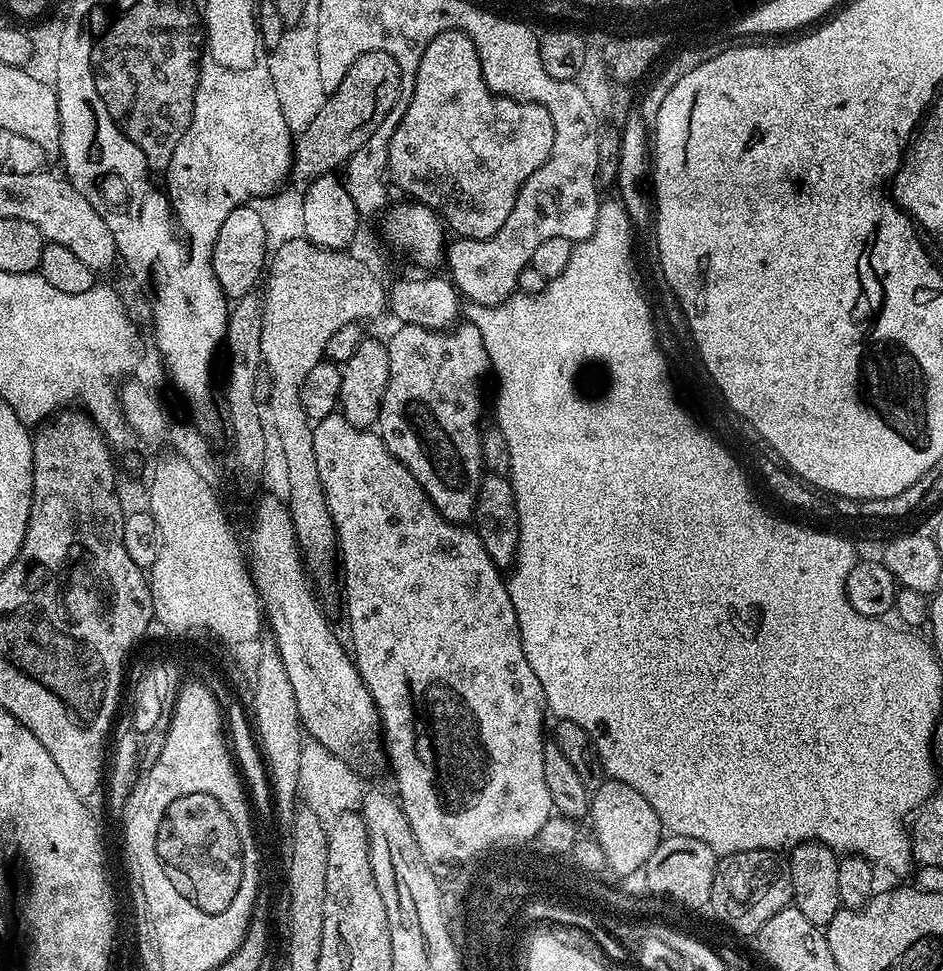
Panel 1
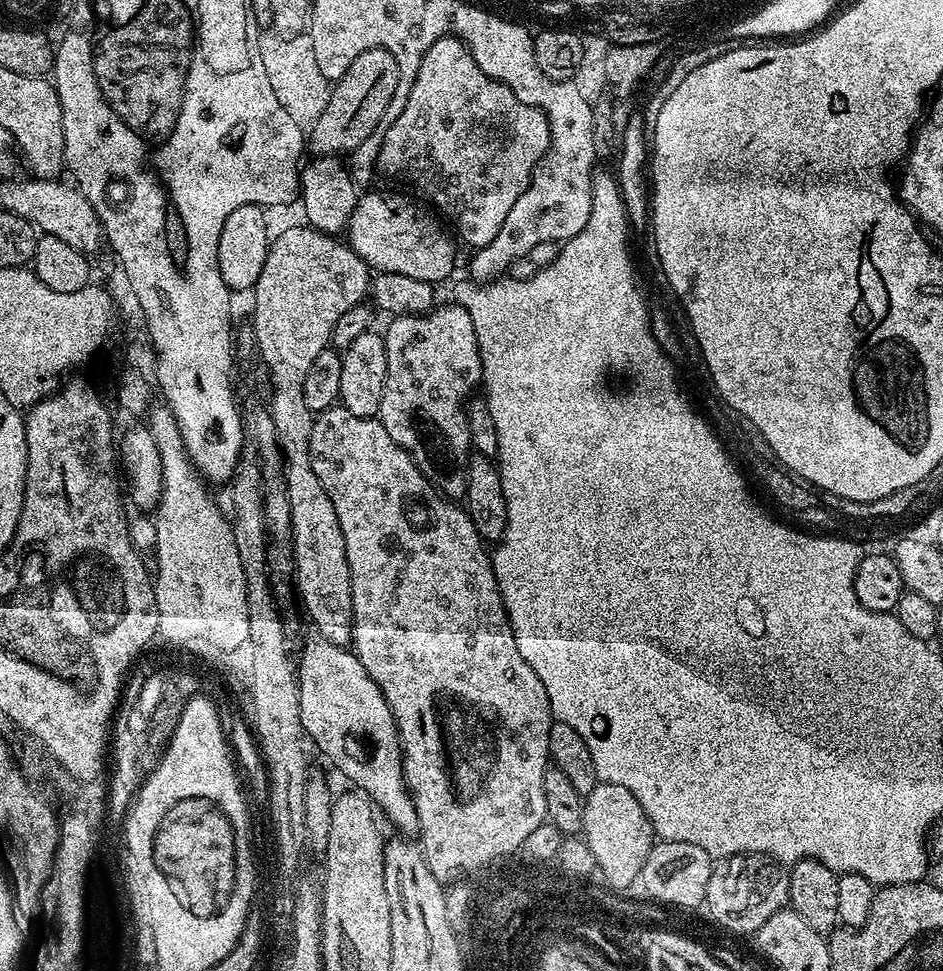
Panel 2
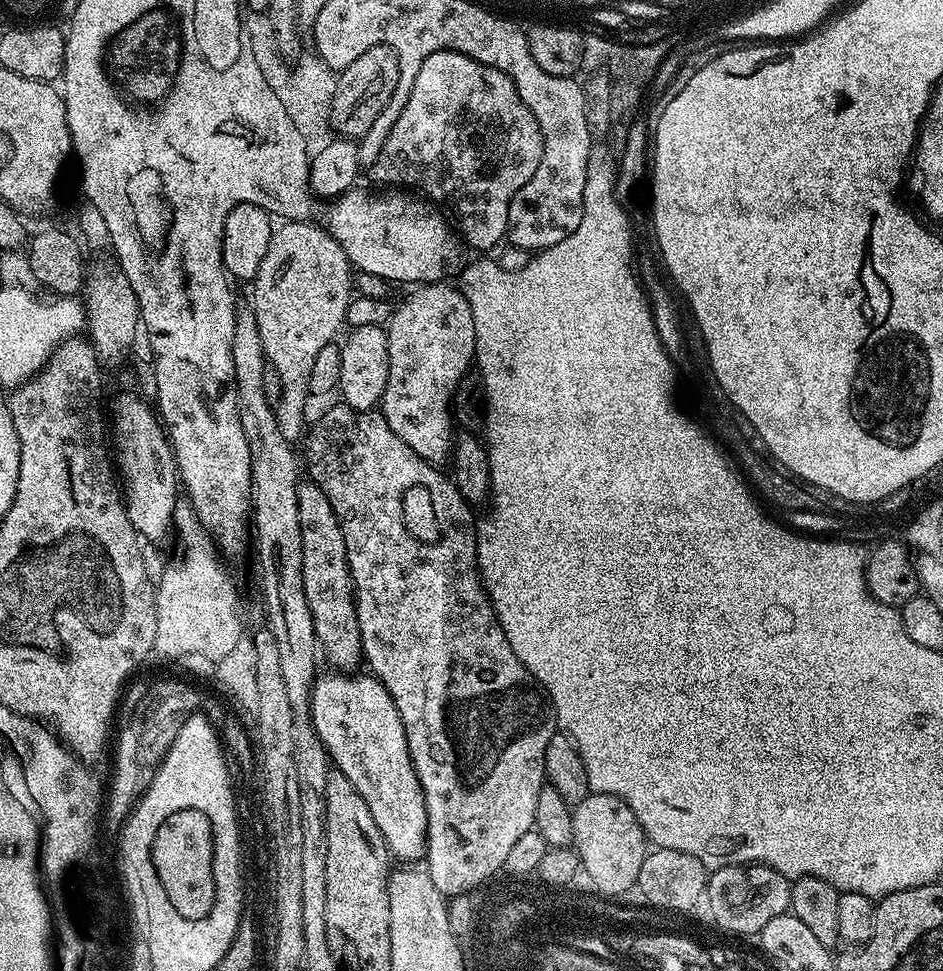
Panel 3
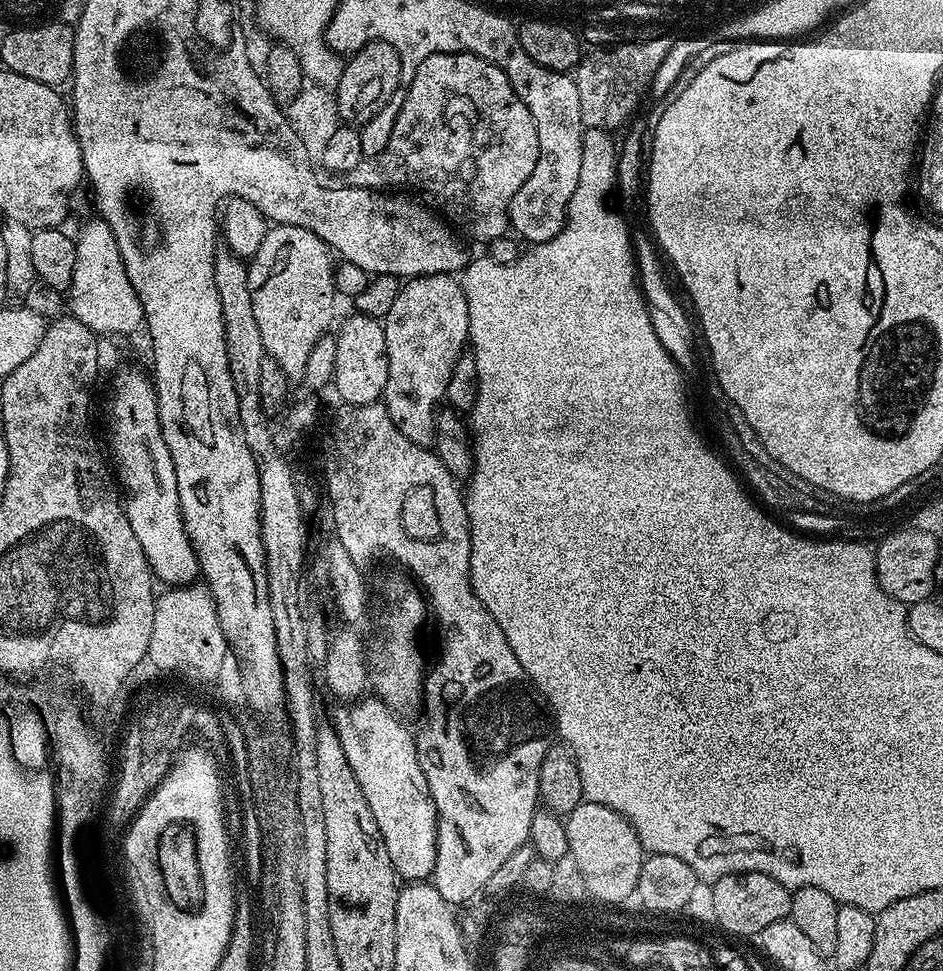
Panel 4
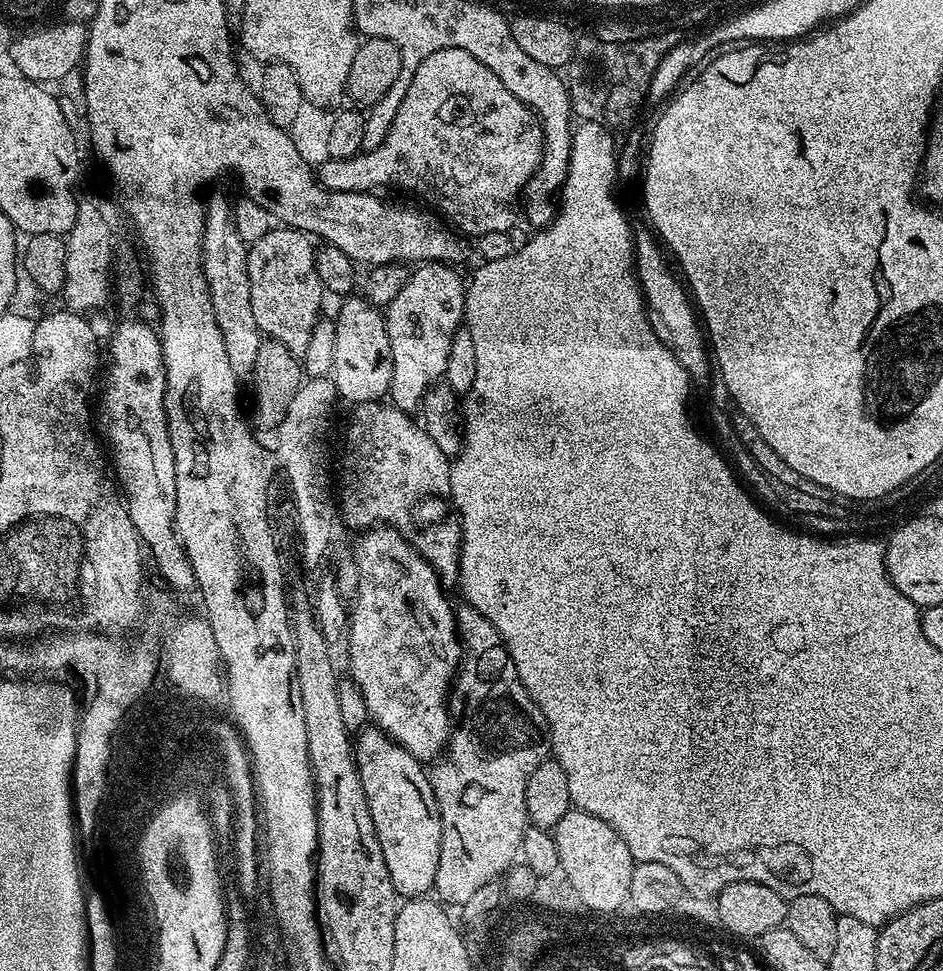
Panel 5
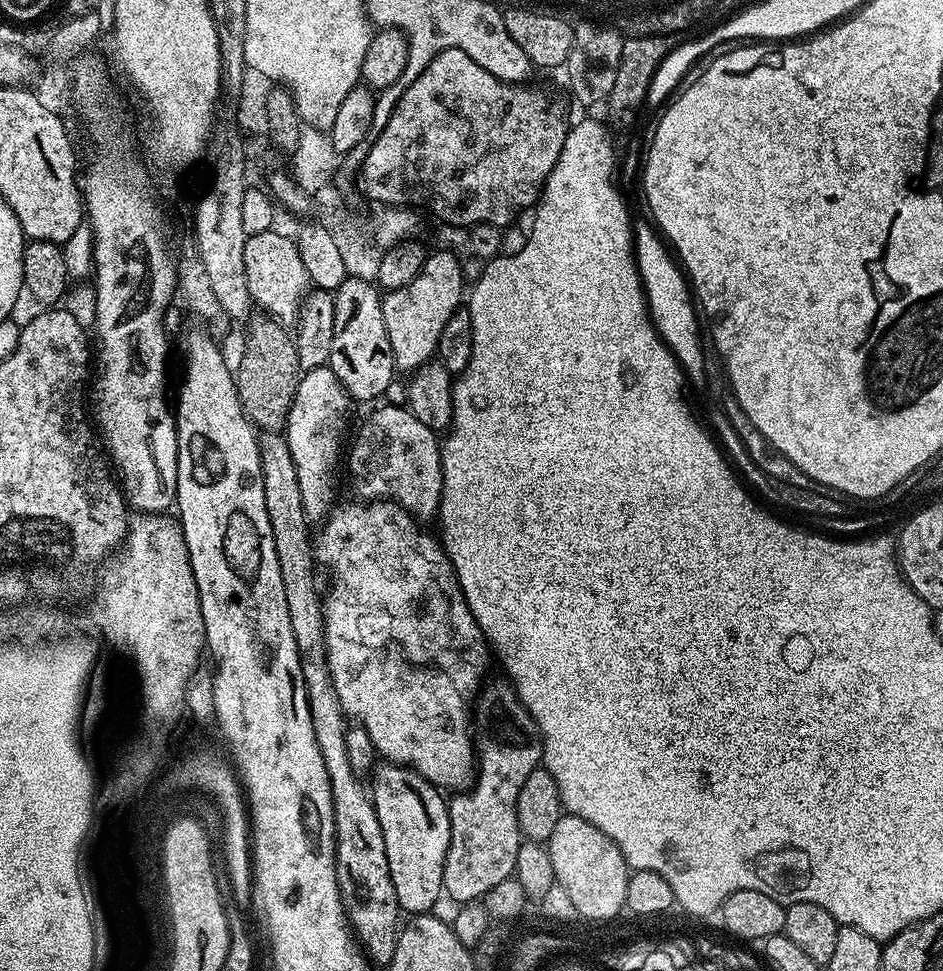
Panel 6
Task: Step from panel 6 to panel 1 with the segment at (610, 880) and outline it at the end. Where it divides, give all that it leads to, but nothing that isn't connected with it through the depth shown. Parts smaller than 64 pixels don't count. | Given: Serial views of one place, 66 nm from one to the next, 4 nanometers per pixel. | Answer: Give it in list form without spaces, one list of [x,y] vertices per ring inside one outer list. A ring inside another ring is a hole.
[[[611,778],[605,779],[596,797],[596,829],[600,831],[600,844],[604,844],[604,853],[608,860],[616,864],[620,876],[626,876],[644,861],[644,856],[652,853],[652,844],[659,845],[662,839],[662,825],[654,806],[630,786]]]

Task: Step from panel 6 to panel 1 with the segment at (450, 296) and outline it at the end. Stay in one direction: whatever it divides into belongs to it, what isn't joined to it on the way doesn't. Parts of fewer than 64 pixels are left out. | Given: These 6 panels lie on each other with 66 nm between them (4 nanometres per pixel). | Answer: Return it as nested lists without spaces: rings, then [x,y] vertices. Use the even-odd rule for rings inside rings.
[[[467,322],[443,332],[409,324],[400,324],[397,329],[386,340],[390,354],[390,378],[380,407],[378,434],[384,439],[390,454],[394,454],[394,458],[398,458],[398,462],[402,462],[406,470],[414,474],[432,505],[452,523],[467,525],[473,519],[480,482],[486,475],[480,437],[484,379],[490,376],[486,342],[482,342],[478,326]]]

